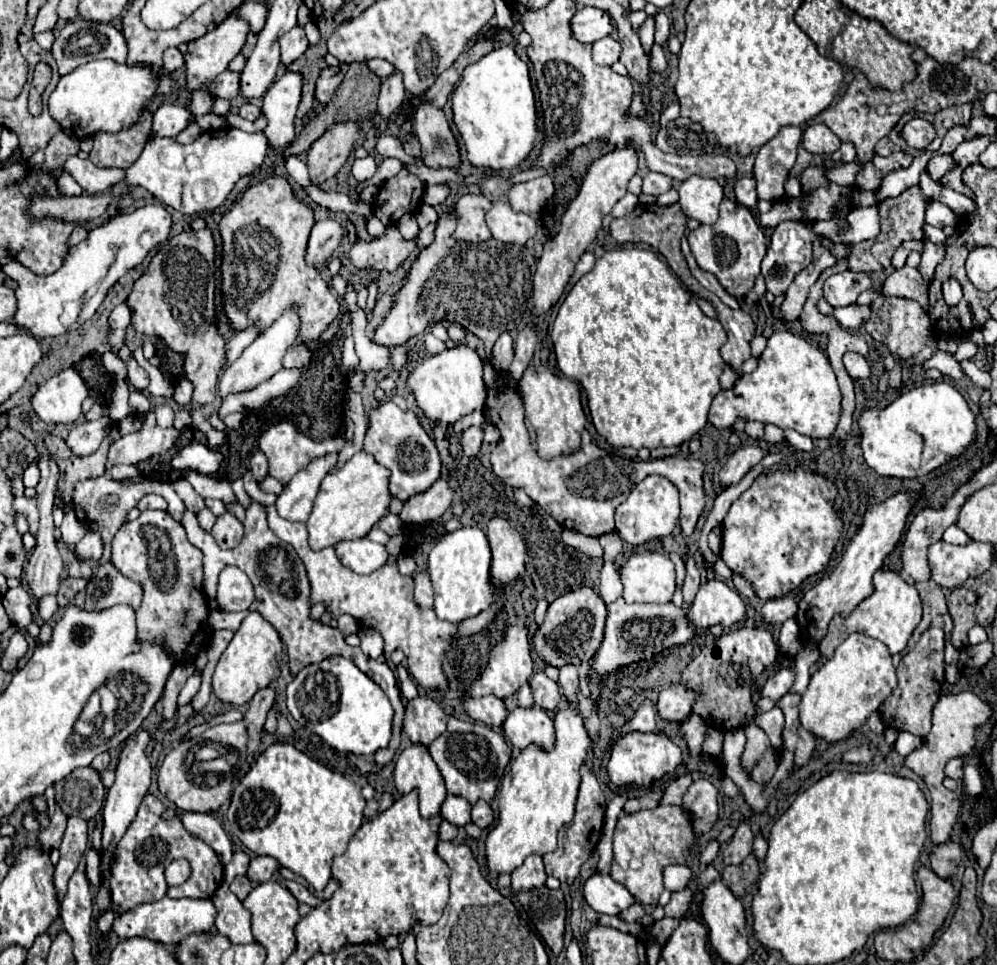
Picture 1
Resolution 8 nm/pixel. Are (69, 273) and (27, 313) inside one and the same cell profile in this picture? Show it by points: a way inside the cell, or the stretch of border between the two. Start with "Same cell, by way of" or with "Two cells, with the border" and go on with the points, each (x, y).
Same cell, by way of (56, 299)

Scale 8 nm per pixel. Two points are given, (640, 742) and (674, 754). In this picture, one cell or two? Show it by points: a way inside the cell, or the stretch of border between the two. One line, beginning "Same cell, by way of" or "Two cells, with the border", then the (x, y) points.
Same cell, by way of (645, 751), (665, 742)

